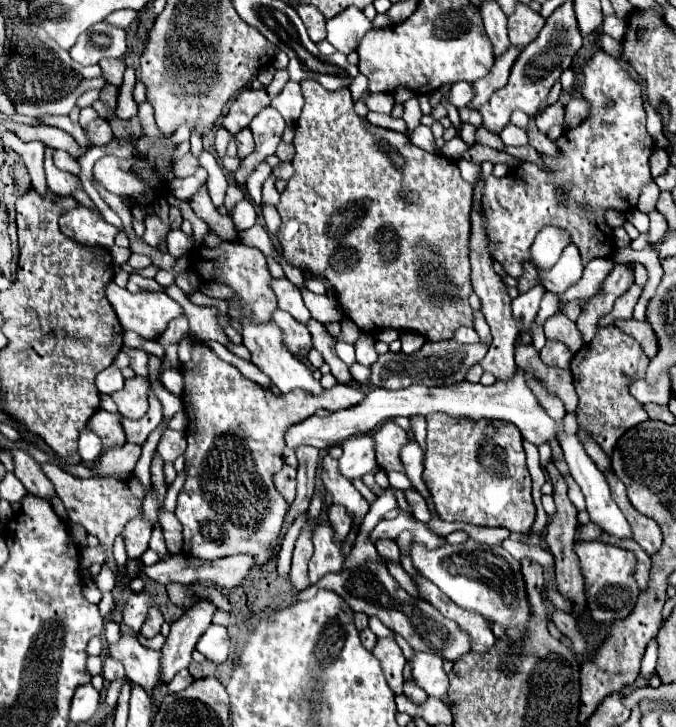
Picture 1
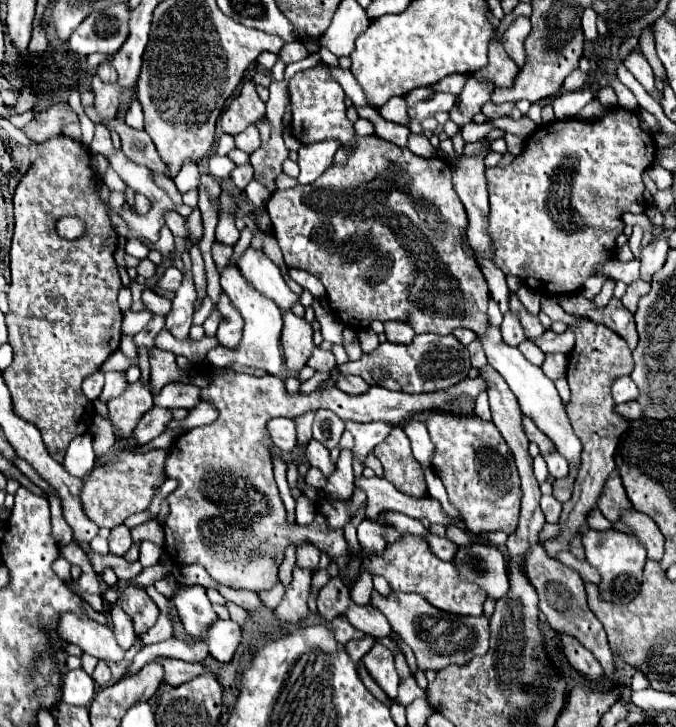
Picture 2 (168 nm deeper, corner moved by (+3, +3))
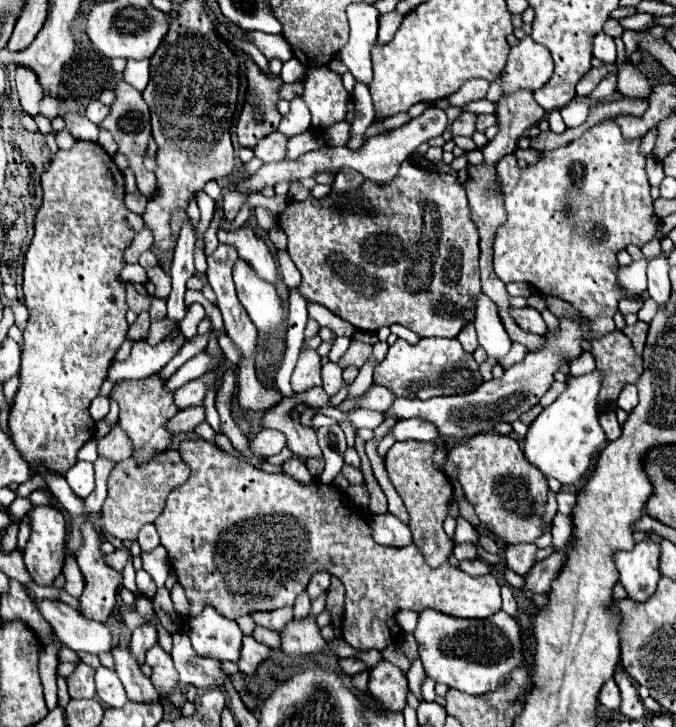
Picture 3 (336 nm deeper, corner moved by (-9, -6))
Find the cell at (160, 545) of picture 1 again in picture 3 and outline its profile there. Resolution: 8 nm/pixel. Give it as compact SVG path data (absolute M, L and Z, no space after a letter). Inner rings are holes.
M204 608L204 612L184 624L184 632L190 636L194 650L200 656L216 660L236 662L240 658L242 630L234 620L224 620L216 610Z

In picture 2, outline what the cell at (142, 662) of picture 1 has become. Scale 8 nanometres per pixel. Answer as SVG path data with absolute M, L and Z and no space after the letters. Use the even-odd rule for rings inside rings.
M64 613L58 621L60 637L68 643L82 647L84 653L98 657L100 661L122 661L124 649L114 639L114 633L108 625L100 625L96 621L80 619L78 615Z

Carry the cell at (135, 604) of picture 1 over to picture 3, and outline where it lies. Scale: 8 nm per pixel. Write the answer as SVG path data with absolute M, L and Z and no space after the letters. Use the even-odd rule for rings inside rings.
M114 648L112 656L114 656L114 662L116 662L118 678L122 680L124 688L126 688L128 700L132 700L132 702L146 702L146 704L152 702L152 700L160 700L160 694L152 686L150 678L146 678L140 672L140 666L130 656L128 648Z

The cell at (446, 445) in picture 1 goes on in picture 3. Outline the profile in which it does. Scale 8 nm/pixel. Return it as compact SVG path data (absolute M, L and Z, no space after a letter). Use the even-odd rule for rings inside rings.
M478 434L452 448L448 458L458 466L458 482L464 496L474 506L482 524L486 524L504 542L534 542L542 536L542 518L546 514L548 482L538 468L524 460L518 442L500 434Z

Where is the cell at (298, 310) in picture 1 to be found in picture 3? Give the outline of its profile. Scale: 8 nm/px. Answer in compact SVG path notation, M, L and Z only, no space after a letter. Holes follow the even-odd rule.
M244 222L240 228L236 230L218 230L218 240L222 244L234 246L238 250L238 256L244 258L248 264L252 264L252 268L258 272L258 276L262 276L268 282L276 282L278 270L276 270L276 262L266 246L266 242L258 236L256 228L252 222Z

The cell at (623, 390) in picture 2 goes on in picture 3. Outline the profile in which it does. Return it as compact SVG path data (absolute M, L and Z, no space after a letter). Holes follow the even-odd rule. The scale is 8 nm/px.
M628 384L628 386L620 392L616 404L618 404L618 408L622 408L622 410L626 410L626 412L632 412L632 408L638 404L638 390L636 390L636 386L634 386L634 384Z

